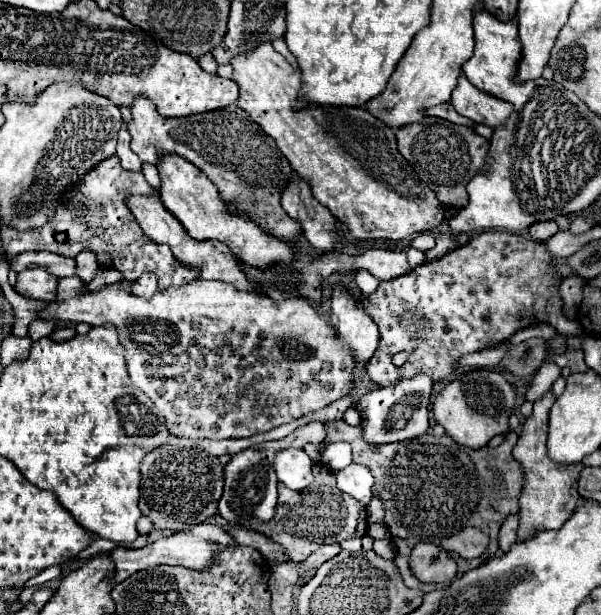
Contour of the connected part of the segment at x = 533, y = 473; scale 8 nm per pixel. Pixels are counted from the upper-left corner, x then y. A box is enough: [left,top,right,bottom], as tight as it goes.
[512,390,582,542]

